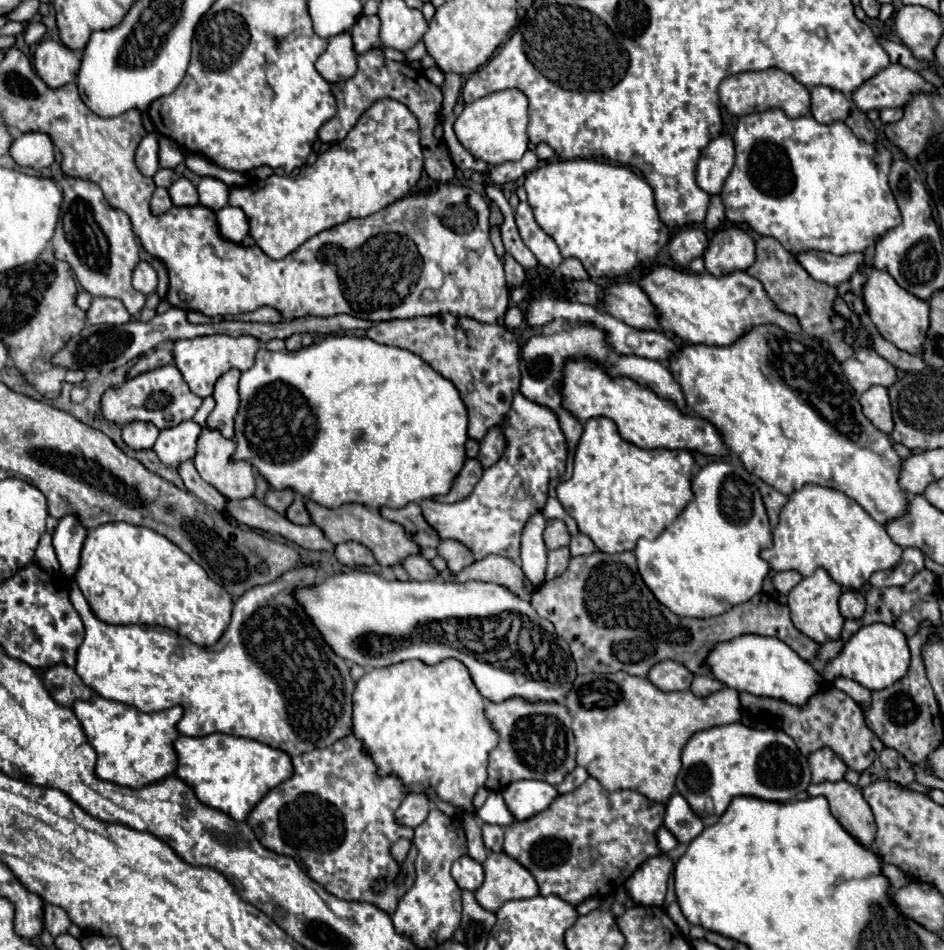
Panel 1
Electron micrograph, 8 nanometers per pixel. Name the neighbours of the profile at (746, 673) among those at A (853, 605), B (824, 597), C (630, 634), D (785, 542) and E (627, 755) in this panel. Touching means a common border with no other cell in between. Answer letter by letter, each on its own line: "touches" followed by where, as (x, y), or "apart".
A: apart
B: apart
C: touches (763, 636)
D: apart
E: touches (731, 687)

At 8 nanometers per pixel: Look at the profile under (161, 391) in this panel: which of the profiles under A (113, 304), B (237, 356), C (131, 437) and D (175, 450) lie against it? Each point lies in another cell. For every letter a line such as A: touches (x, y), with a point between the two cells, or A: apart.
A: apart
B: touches (186, 382)
C: touches (142, 421)
D: touches (176, 424)

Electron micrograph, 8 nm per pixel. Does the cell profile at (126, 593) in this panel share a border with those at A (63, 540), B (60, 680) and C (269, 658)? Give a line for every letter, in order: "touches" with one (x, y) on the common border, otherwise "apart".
A: touches (80, 554)
B: apart
C: touches (152, 625)

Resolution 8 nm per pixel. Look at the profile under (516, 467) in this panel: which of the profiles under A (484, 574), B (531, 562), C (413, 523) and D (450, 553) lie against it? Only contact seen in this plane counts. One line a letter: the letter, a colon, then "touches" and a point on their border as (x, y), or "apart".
A: touches (497, 554)
B: touches (522, 530)
C: touches (428, 522)
D: touches (461, 544)

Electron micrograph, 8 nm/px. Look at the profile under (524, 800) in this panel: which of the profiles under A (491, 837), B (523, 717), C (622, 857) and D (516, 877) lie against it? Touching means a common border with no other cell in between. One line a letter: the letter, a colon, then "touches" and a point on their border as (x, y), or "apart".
A: apart
B: touches (528, 778)
C: touches (539, 812)
D: apart

